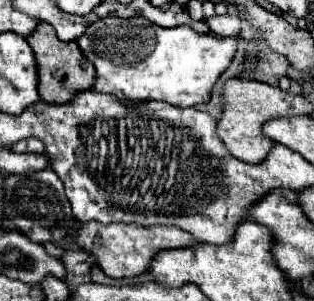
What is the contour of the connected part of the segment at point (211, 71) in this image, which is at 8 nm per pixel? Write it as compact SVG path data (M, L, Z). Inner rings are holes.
M108 17L92 23L92 35L76 39L78 47L86 47L86 57L96 67L92 91L116 95L118 101L164 101L176 107L196 107L212 95L214 83L228 69L236 39L198 35L190 27L164 29L144 17Z

